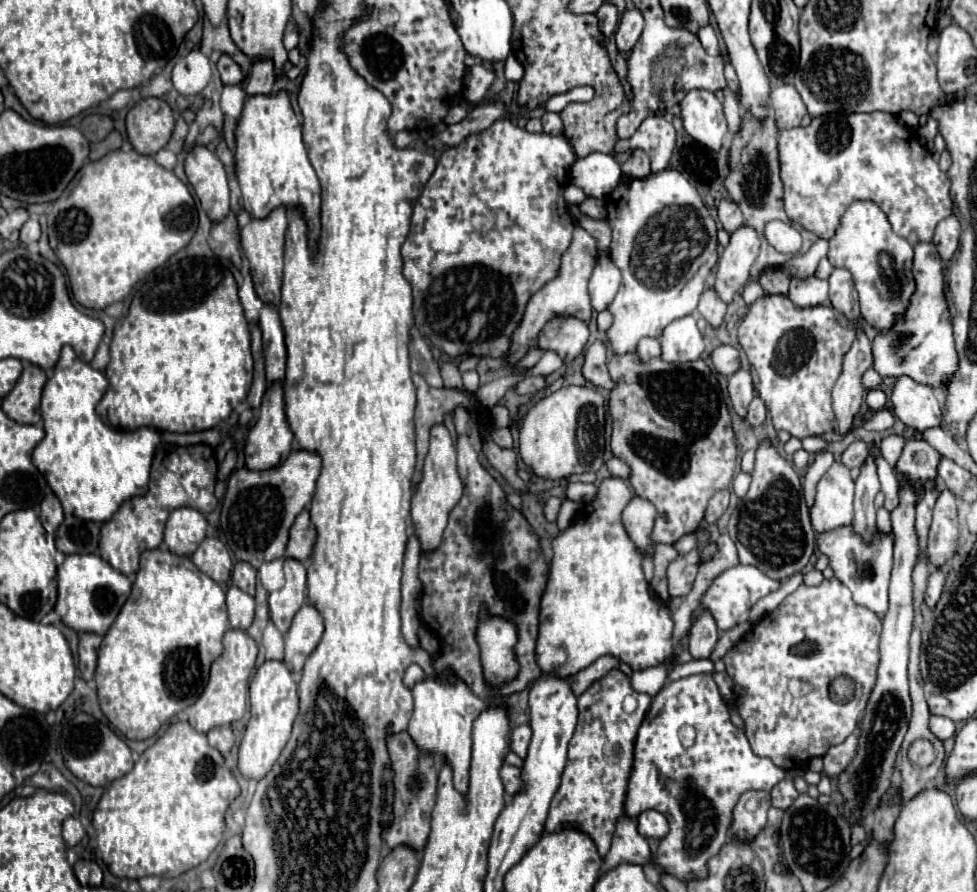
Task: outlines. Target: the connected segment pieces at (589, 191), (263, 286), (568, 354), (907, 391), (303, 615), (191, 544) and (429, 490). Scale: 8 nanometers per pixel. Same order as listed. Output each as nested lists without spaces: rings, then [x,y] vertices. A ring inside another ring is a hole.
[[[601,152],[579,158],[569,172],[575,186],[579,186],[587,196],[599,200],[609,196],[621,180],[621,168],[617,160],[611,154]]]
[[[285,206],[275,208],[265,218],[251,218],[249,224],[241,228],[241,248],[249,260],[251,276],[259,298],[265,304],[277,306],[281,300],[281,280],[283,280],[283,242],[287,230],[287,210]]]
[[[553,318],[539,334],[539,348],[557,352],[565,364],[571,364],[585,348],[589,328],[579,318]]]
[[[901,376],[893,386],[891,402],[895,416],[909,428],[927,430],[941,426],[943,412],[939,398],[931,386],[917,384],[909,376]]]
[[[305,602],[303,608],[295,614],[289,632],[285,634],[285,662],[289,662],[295,672],[299,672],[307,656],[317,648],[321,636],[323,636],[321,612],[311,602]]]
[[[177,508],[165,524],[165,546],[177,556],[191,556],[203,542],[207,520],[199,510]]]
[[[435,424],[431,428],[429,452],[427,452],[425,464],[423,464],[423,478],[417,484],[417,490],[411,498],[411,518],[413,518],[415,532],[421,540],[421,550],[423,552],[435,550],[439,546],[443,530],[447,526],[447,516],[449,516],[451,508],[461,500],[461,496],[463,496],[463,484],[459,480],[457,466],[455,466],[453,438],[451,438],[449,430],[445,428],[445,424]]]

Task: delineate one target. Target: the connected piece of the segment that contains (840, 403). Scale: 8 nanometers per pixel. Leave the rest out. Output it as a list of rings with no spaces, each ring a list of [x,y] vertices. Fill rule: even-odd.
[[[857,330],[857,338],[851,344],[851,350],[845,354],[843,372],[833,388],[833,408],[835,408],[835,424],[833,430],[839,434],[847,434],[855,416],[859,414],[859,404],[865,398],[865,388],[861,384],[861,376],[865,370],[873,366],[871,342],[863,330]],[[857,350],[863,350],[863,356],[853,356]]]

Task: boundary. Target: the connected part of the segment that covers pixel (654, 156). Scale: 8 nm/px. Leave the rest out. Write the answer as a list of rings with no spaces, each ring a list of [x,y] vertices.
[[[649,116],[637,128],[637,132],[625,142],[629,150],[641,148],[651,158],[651,170],[665,170],[677,144],[677,134],[671,122],[663,116]]]

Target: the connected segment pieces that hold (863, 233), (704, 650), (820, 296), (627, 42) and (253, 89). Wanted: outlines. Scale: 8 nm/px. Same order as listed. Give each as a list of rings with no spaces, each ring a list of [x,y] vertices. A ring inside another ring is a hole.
[[[857,200],[851,204],[841,216],[835,236],[829,240],[829,262],[853,274],[861,300],[861,316],[875,330],[891,328],[897,316],[905,312],[909,296],[915,290],[911,260],[913,246],[891,230],[885,212],[871,200]]]
[[[701,612],[695,618],[695,624],[691,626],[689,634],[691,634],[689,636],[689,652],[691,652],[693,660],[709,658],[713,648],[715,648],[717,638],[719,638],[719,632],[717,632],[713,616],[709,612]]]
[[[815,276],[799,280],[793,278],[791,286],[789,286],[789,298],[793,304],[807,308],[807,306],[819,306],[825,304],[829,296],[829,286],[827,280],[819,280]]]
[[[637,8],[633,10],[623,10],[621,12],[621,18],[619,18],[619,28],[615,32],[615,40],[617,40],[617,46],[619,50],[623,52],[629,52],[635,42],[639,40],[641,32],[643,32],[643,12],[639,12]]]
[[[255,60],[249,76],[249,86],[247,94],[271,94],[273,92],[273,82],[275,82],[275,68],[273,60]]]

